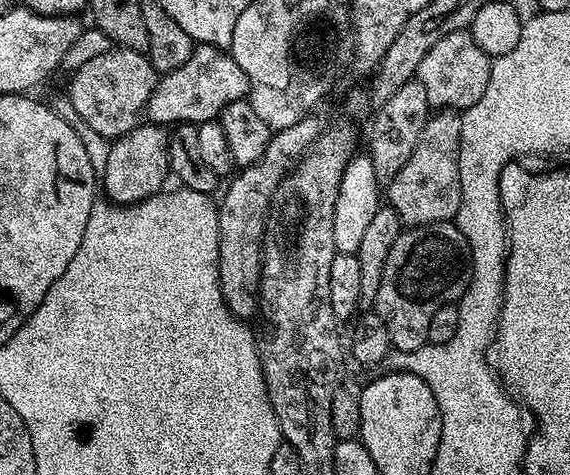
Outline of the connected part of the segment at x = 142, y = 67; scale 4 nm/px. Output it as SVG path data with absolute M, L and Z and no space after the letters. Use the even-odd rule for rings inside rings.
M114 47L99 58L91 58L79 70L72 73L73 80L67 88L71 106L75 106L79 118L95 130L95 134L106 138L125 136L142 123L149 107L149 99L155 89L159 74L151 66L148 55L143 52L132 52L129 48Z

